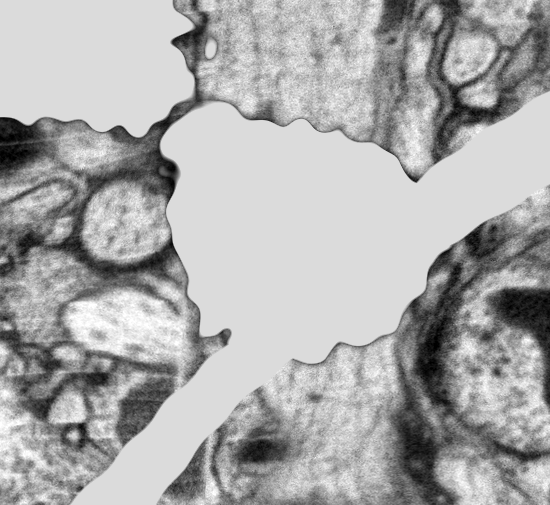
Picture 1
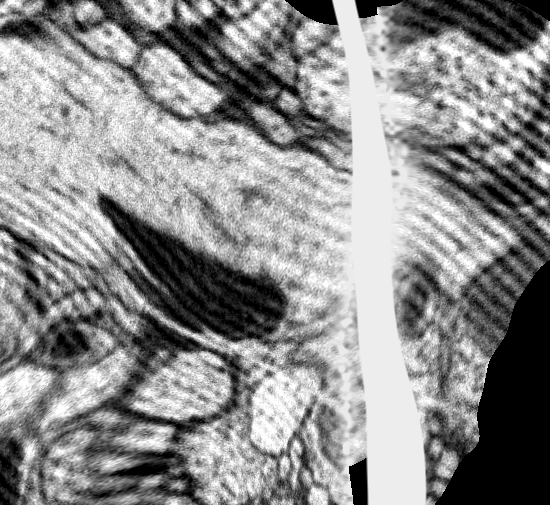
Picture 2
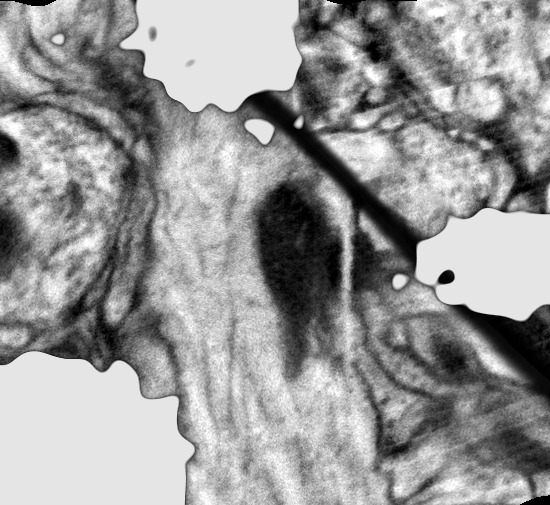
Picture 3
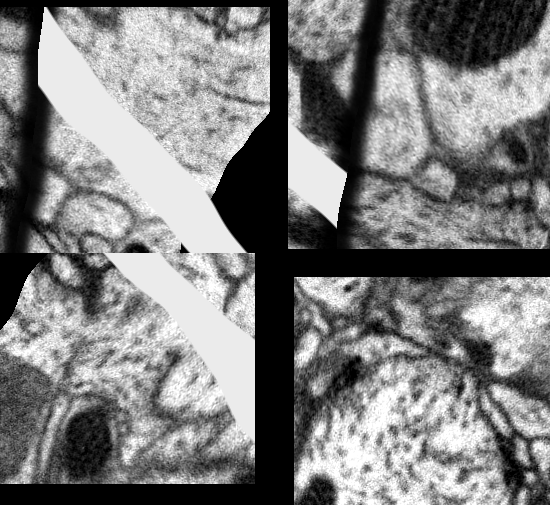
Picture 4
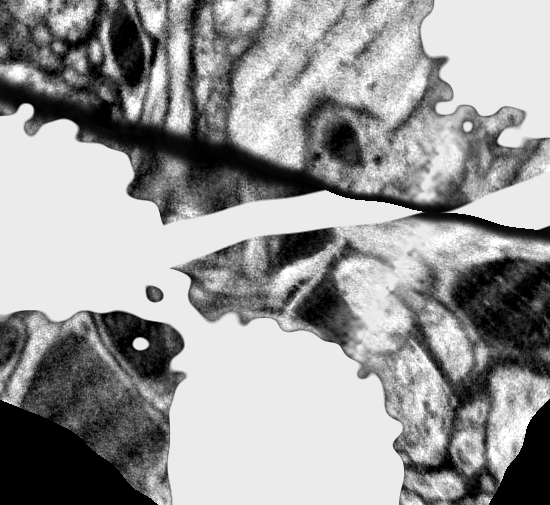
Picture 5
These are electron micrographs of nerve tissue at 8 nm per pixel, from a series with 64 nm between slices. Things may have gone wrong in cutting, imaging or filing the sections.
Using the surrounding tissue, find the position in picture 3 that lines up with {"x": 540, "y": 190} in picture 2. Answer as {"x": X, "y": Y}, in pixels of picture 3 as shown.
{"x": 109, "y": 67}

